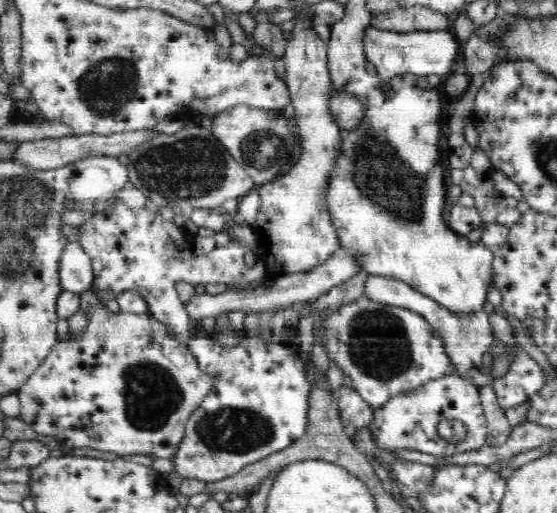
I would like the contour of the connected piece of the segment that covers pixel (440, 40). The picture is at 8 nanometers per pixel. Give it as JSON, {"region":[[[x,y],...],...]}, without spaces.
{"region":[[[372,26],[364,29],[364,53],[372,70],[378,73],[384,87],[389,89],[391,77],[412,74],[414,76],[450,75],[454,64],[460,64],[460,44],[451,30],[396,32],[376,29]]]}

